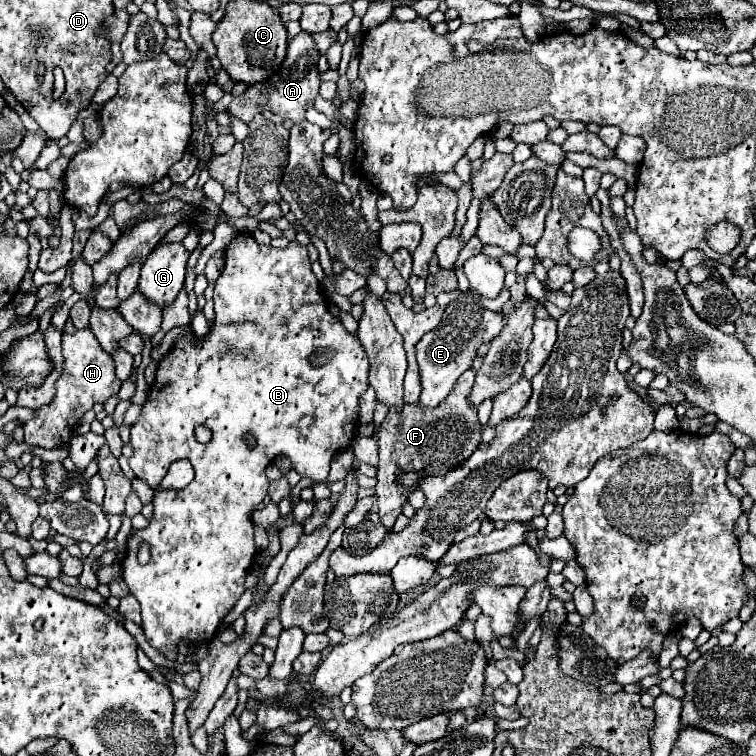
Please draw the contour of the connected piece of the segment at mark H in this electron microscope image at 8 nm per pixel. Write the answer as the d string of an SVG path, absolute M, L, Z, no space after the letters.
M90 327L74 329L74 333L62 333L62 355L64 369L56 381L56 395L48 405L34 409L34 419L24 423L24 441L28 445L38 445L44 449L54 449L70 441L72 429L82 419L82 415L94 407L94 403L104 403L110 395L120 391L122 381L114 373L112 357L98 345Z

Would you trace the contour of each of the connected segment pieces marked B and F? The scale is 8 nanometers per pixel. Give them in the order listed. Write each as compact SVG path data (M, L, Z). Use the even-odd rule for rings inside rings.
M238 233L230 245L224 251L224 271L220 273L216 285L214 285L214 311L216 311L216 319L214 325L210 329L210 335L206 341L196 341L194 335L186 335L180 341L174 343L174 351L170 351L160 363L158 363L158 373L156 373L156 381L150 387L148 399L144 403L142 415L140 419L132 425L130 431L130 443L134 447L134 455L130 457L130 467L136 473L138 479L148 481L148 485L156 491L154 493L154 515L150 519L150 525L136 531L130 539L127 540L126 557L122 561L122 579L126 581L130 595L134 595L136 599L140 599L140 607L142 607L142 629L144 635L148 639L148 643L160 651L166 659L176 661L178 655L178 643L180 641L192 641L192 643L202 643L202 641L210 641L220 625L220 621L230 613L230 609L236 605L236 601L240 599L240 595L246 591L244 589L244 577L246 571L252 563L252 557L256 553L254 547L254 525L250 521L252 511L256 509L256 505L266 497L266 475L264 469L266 465L278 455L284 453L291 459L292 468L298 471L302 477L310 477L314 483L324 481L328 477L330 471L330 461L334 457L334 453L338 451L338 447L348 447L352 445L354 437L356 437L356 423L358 423L358 411L360 411L360 397L366 393L366 385L368 385L368 369L370 365L364 363L364 349L356 347L356 337L350 335L348 331L344 331L344 325L340 323L340 319L336 319L330 311L328 311L328 303L326 297L320 293L318 285L312 285L312 269L310 269L310 261L308 261L308 251L306 247L298 245L296 241L292 241L286 249L274 249L272 245L260 245L254 241L254 237L250 233ZM196 425L206 425L212 429L212 439L202 445L196 437L194 437L194 429ZM244 435L252 435L256 439L254 447L248 445ZM178 459L188 459L194 465L196 477L194 481L184 487L182 491L158 491L158 483L162 481L162 477L166 475L168 467L178 461ZM146 541L150 543L150 553L152 559L146 565L138 565L136 561L136 551L138 551L138 543Z
M468 369L454 385L454 393L438 405L438 409L418 409L418 405L404 405L402 413L388 411L384 423L378 429L378 445L380 445L380 465L378 465L378 515L382 525L390 531L396 517L402 513L402 503L414 487L398 487L396 477L406 471L426 471L426 475L444 473L458 463L462 463L480 443L480 423L476 419L474 409L466 405L466 397L474 383L474 369Z

